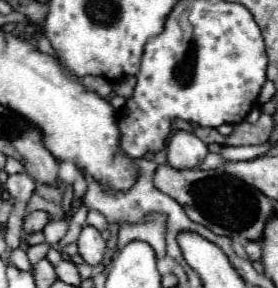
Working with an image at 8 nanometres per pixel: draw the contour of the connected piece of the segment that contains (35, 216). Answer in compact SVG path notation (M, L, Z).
M33 211L33 213L29 213L29 215L23 219L23 227L21 227L21 247L27 249L27 247L25 247L27 237L29 237L31 233L41 231L51 219L53 219L53 217L51 217L47 211Z

